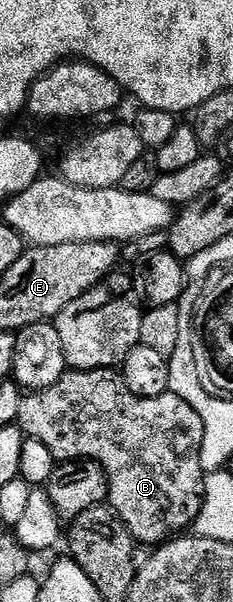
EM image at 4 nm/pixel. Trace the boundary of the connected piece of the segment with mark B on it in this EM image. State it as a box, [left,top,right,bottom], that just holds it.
[17,369,206,546]

